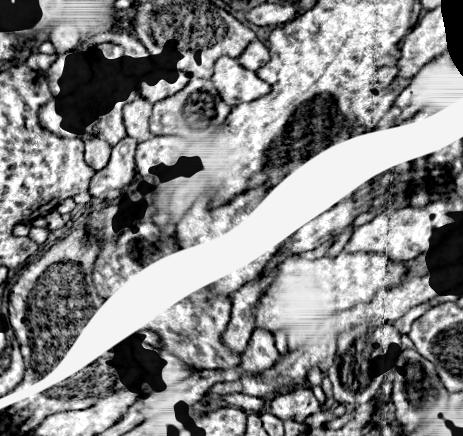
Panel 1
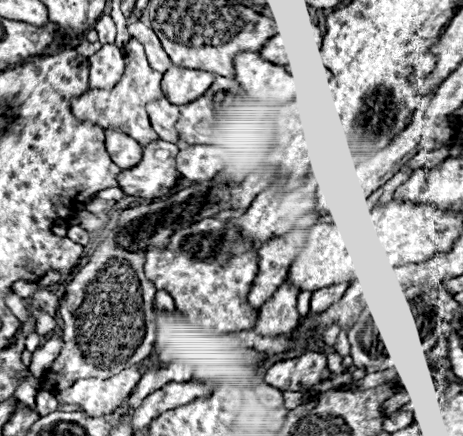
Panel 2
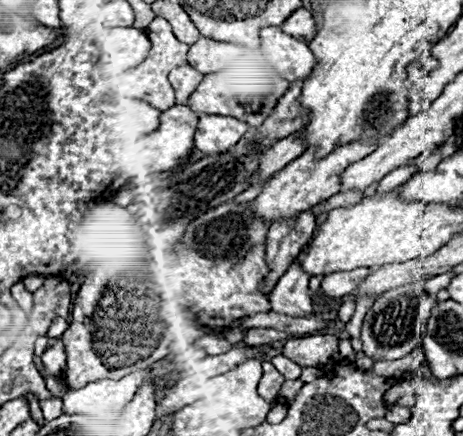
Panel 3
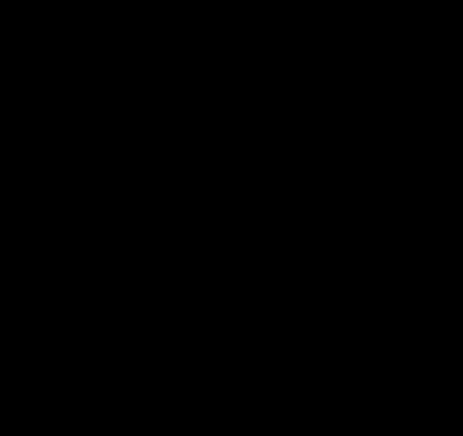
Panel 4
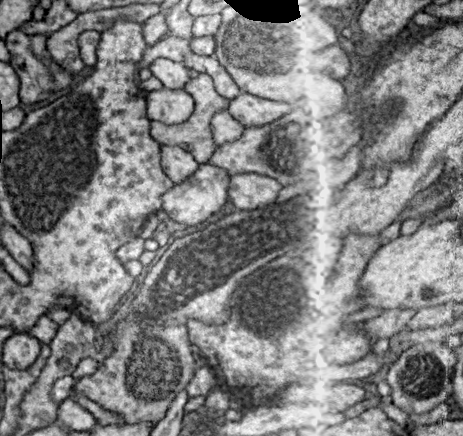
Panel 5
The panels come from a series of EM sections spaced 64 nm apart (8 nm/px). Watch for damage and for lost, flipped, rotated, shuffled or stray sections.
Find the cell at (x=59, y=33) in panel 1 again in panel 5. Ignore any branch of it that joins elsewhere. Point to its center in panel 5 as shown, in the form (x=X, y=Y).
(x=174, y=76)

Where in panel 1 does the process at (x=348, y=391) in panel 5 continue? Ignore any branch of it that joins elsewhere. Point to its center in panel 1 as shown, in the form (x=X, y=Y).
(x=301, y=405)

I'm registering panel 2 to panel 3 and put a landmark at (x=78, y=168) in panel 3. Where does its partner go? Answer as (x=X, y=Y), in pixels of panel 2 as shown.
(x=42, y=179)

